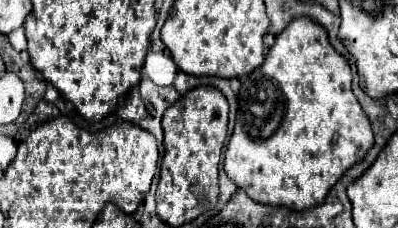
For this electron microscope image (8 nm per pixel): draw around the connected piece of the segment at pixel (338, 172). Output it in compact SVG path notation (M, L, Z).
M293 19L293 23L277 35L265 63L257 71L241 77L239 109L233 135L227 143L223 169L255 203L303 211L321 205L327 191L353 163L365 157L371 145L371 123L351 91L351 65L347 57L333 49L327 31L319 23L313 23L313 19Z

